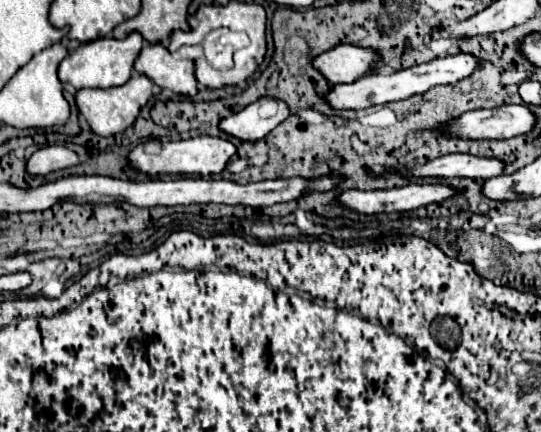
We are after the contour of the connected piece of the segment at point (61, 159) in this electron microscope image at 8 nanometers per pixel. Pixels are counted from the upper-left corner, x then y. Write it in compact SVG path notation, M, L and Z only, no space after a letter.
M52 145L36 151L28 161L28 173L30 175L48 175L50 171L60 171L80 165L80 157L64 147L64 145Z

